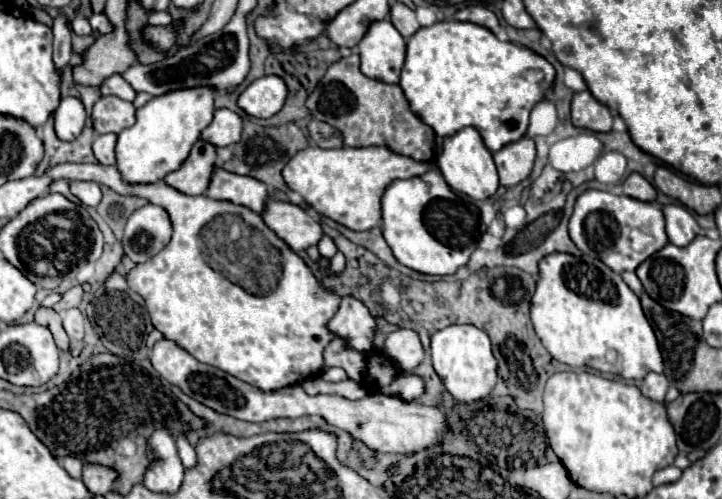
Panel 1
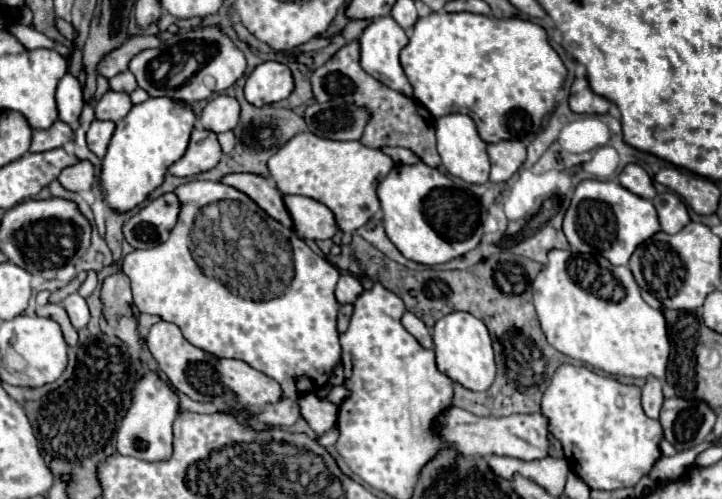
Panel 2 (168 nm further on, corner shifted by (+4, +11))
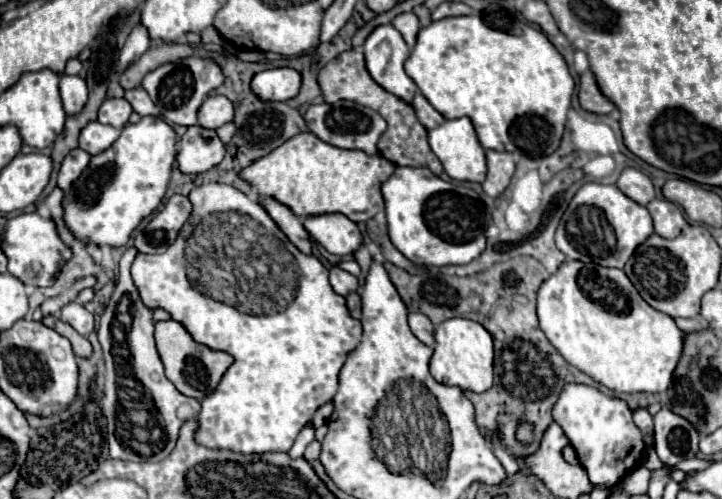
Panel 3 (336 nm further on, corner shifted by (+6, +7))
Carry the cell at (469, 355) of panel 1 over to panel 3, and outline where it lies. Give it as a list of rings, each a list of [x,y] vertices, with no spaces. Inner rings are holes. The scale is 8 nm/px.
[[[454,317],[436,327],[436,345],[430,361],[430,373],[438,383],[456,385],[464,391],[484,393],[492,385],[494,377],[494,349],[492,335],[476,321]]]

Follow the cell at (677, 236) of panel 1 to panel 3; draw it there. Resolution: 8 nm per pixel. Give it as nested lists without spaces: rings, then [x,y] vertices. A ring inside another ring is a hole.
[[[654,199],[648,205],[648,211],[654,221],[654,231],[664,239],[674,239],[680,235],[682,227],[686,225],[686,219],[682,215],[682,209],[666,199]]]

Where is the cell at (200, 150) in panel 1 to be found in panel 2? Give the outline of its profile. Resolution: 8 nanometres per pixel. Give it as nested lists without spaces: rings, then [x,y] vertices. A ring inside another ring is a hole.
[[[194,129],[186,153],[168,171],[176,177],[192,177],[214,169],[220,157],[222,149],[218,143],[218,135],[206,129]]]

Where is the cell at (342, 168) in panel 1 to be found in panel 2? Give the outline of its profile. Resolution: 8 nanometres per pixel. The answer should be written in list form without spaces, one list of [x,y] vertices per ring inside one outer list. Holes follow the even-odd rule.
[[[310,131],[294,135],[268,159],[268,171],[278,191],[282,195],[304,195],[330,207],[344,235],[354,235],[380,209],[376,187],[392,165],[392,159],[380,149],[364,147],[360,141],[322,139]]]

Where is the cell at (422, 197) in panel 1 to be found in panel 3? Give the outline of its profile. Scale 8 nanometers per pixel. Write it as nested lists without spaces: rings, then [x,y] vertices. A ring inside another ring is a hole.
[[[396,167],[382,183],[388,235],[394,247],[416,265],[466,265],[486,249],[486,213],[476,191],[444,181],[424,167]]]

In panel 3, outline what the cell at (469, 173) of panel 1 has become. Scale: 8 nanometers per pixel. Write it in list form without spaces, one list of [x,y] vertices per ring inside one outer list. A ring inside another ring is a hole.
[[[468,117],[460,119],[450,119],[444,121],[442,125],[434,127],[428,131],[428,141],[434,151],[434,155],[440,159],[444,171],[456,179],[456,181],[474,181],[482,183],[486,179],[486,157],[484,157],[484,147],[476,139],[474,125]]]

